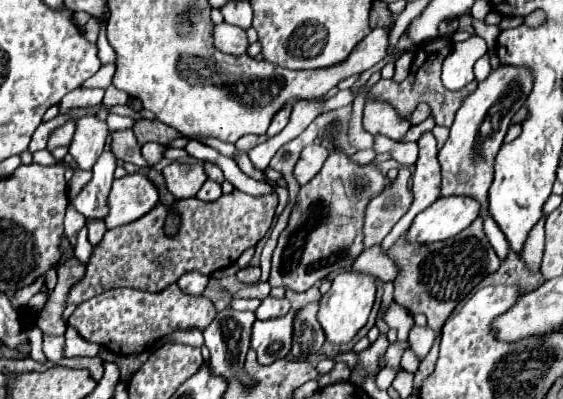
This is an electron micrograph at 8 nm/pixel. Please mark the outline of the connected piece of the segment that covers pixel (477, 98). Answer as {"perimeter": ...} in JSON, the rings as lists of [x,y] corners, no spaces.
{"perimeter":[[[499,64],[499,68],[491,70],[491,74],[477,84],[475,92],[471,92],[463,100],[461,108],[455,114],[449,140],[439,152],[439,164],[443,174],[441,196],[473,196],[475,200],[481,202],[481,218],[485,222],[485,234],[491,246],[495,248],[499,260],[507,258],[509,244],[505,240],[505,234],[495,224],[495,220],[487,214],[487,190],[491,186],[495,152],[503,144],[513,114],[525,104],[527,92],[531,92],[531,72],[527,72],[527,68]]]}

